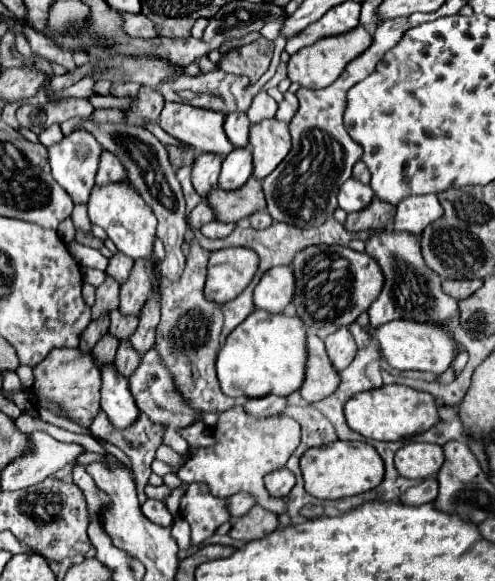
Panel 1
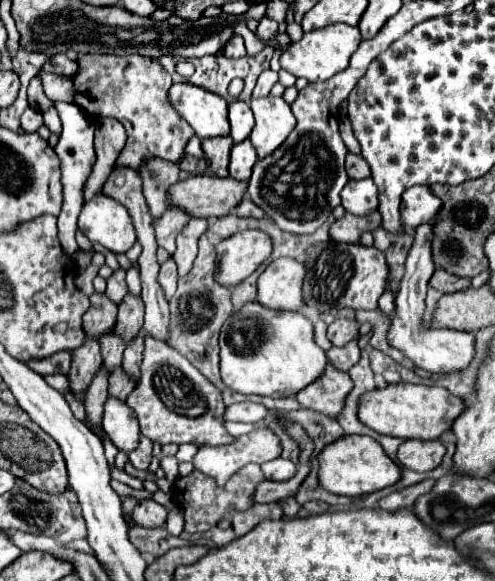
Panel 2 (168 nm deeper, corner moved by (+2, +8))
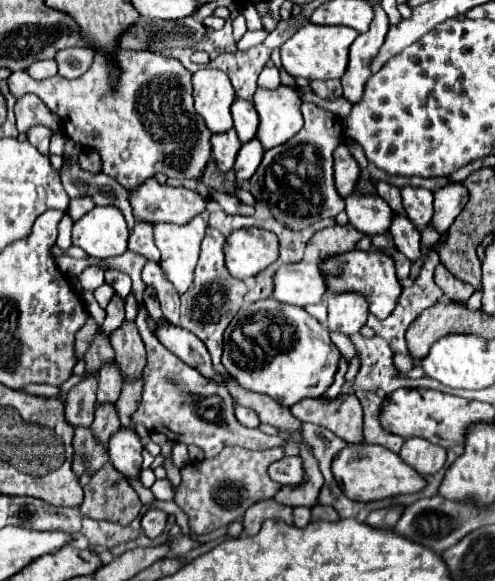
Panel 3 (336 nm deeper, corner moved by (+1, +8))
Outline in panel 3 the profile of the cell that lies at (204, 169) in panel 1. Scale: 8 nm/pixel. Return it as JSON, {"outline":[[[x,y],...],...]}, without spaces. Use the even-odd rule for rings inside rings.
{"outline":[[[231,128],[223,134],[213,134],[211,136],[211,146],[213,146],[213,156],[217,162],[217,168],[225,174],[233,168],[235,164],[235,156],[241,148],[241,142],[237,138],[237,132]]]}

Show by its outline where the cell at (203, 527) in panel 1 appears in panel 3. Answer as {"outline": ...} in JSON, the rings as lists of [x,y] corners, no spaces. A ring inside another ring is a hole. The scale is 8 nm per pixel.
{"outline":[[[227,446],[217,458],[201,460],[181,470],[181,484],[177,486],[175,504],[189,516],[189,528],[193,534],[207,534],[219,526],[227,526],[233,520],[241,520],[245,510],[265,498],[273,498],[281,484],[267,476],[269,464],[283,458],[283,448],[269,448],[261,452],[245,450],[241,446]]]}

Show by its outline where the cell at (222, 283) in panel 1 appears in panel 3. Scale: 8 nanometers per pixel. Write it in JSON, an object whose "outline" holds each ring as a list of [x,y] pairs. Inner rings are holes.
{"outline":[[[265,228],[233,230],[225,240],[225,266],[237,280],[253,278],[277,256],[277,236]]]}

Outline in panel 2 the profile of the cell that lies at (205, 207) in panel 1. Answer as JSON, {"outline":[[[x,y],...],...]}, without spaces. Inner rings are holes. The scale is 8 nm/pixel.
{"outline":[[[166,210],[160,218],[156,218],[152,222],[154,226],[154,234],[156,234],[156,242],[160,248],[164,248],[168,254],[172,254],[172,244],[176,234],[184,228],[184,222],[188,222],[188,214],[184,214],[182,210]]]}

